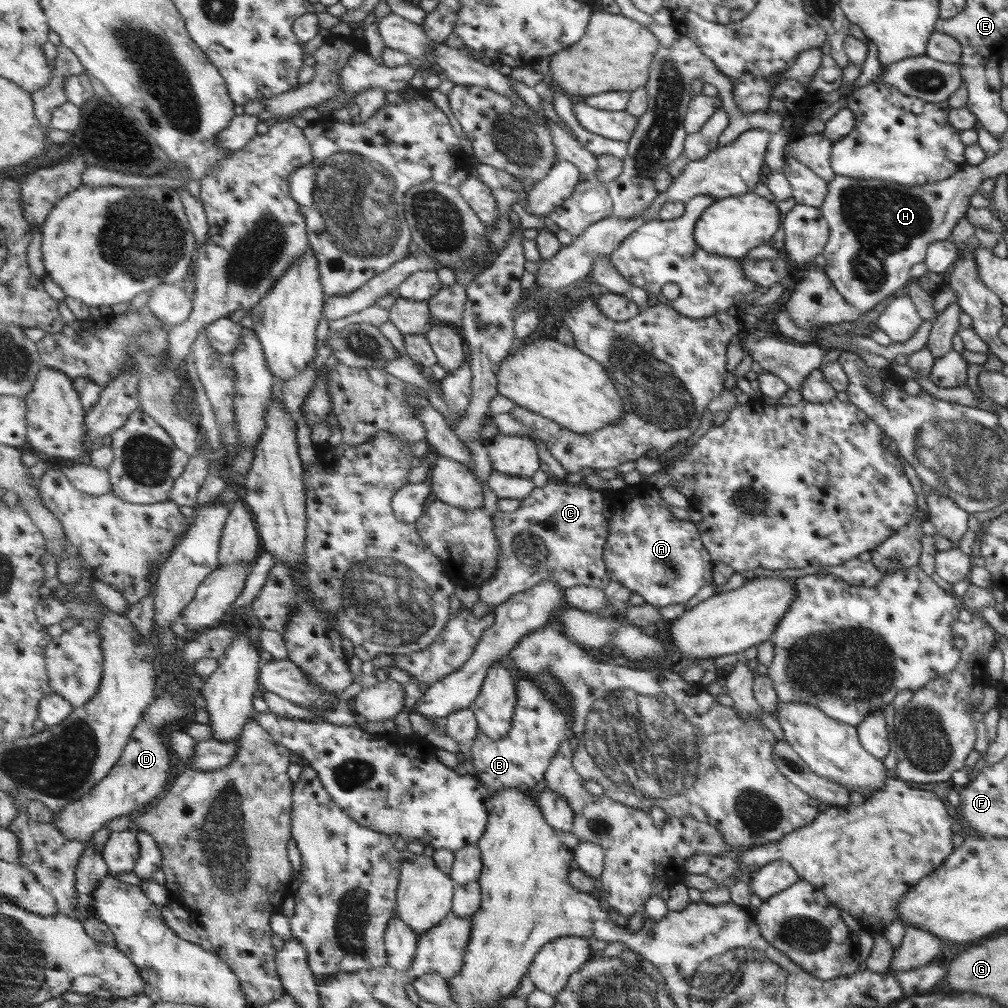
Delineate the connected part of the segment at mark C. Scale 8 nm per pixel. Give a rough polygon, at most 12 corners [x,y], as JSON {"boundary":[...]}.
{"boundary":[[550,476],[494,514],[493,610],[551,581],[611,581],[605,493]]}

